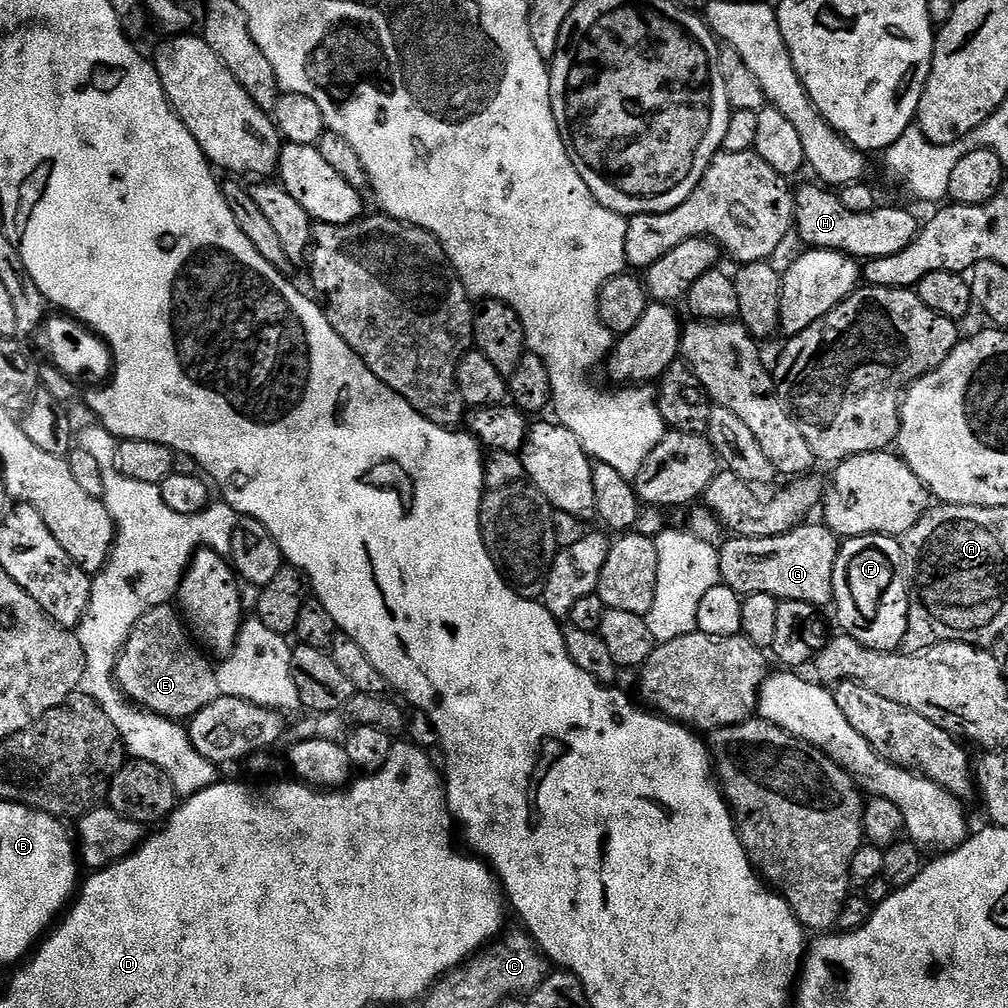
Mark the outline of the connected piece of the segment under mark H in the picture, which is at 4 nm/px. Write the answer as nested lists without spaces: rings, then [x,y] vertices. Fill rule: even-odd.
[[[820,182],[804,184],[795,189],[796,223],[795,235],[805,240],[809,249],[825,248],[831,252],[842,252],[860,262],[890,258],[890,254],[902,254],[920,232],[921,221],[916,221],[912,212],[904,208],[882,208],[875,206],[865,213],[854,213],[840,200],[831,187]]]

